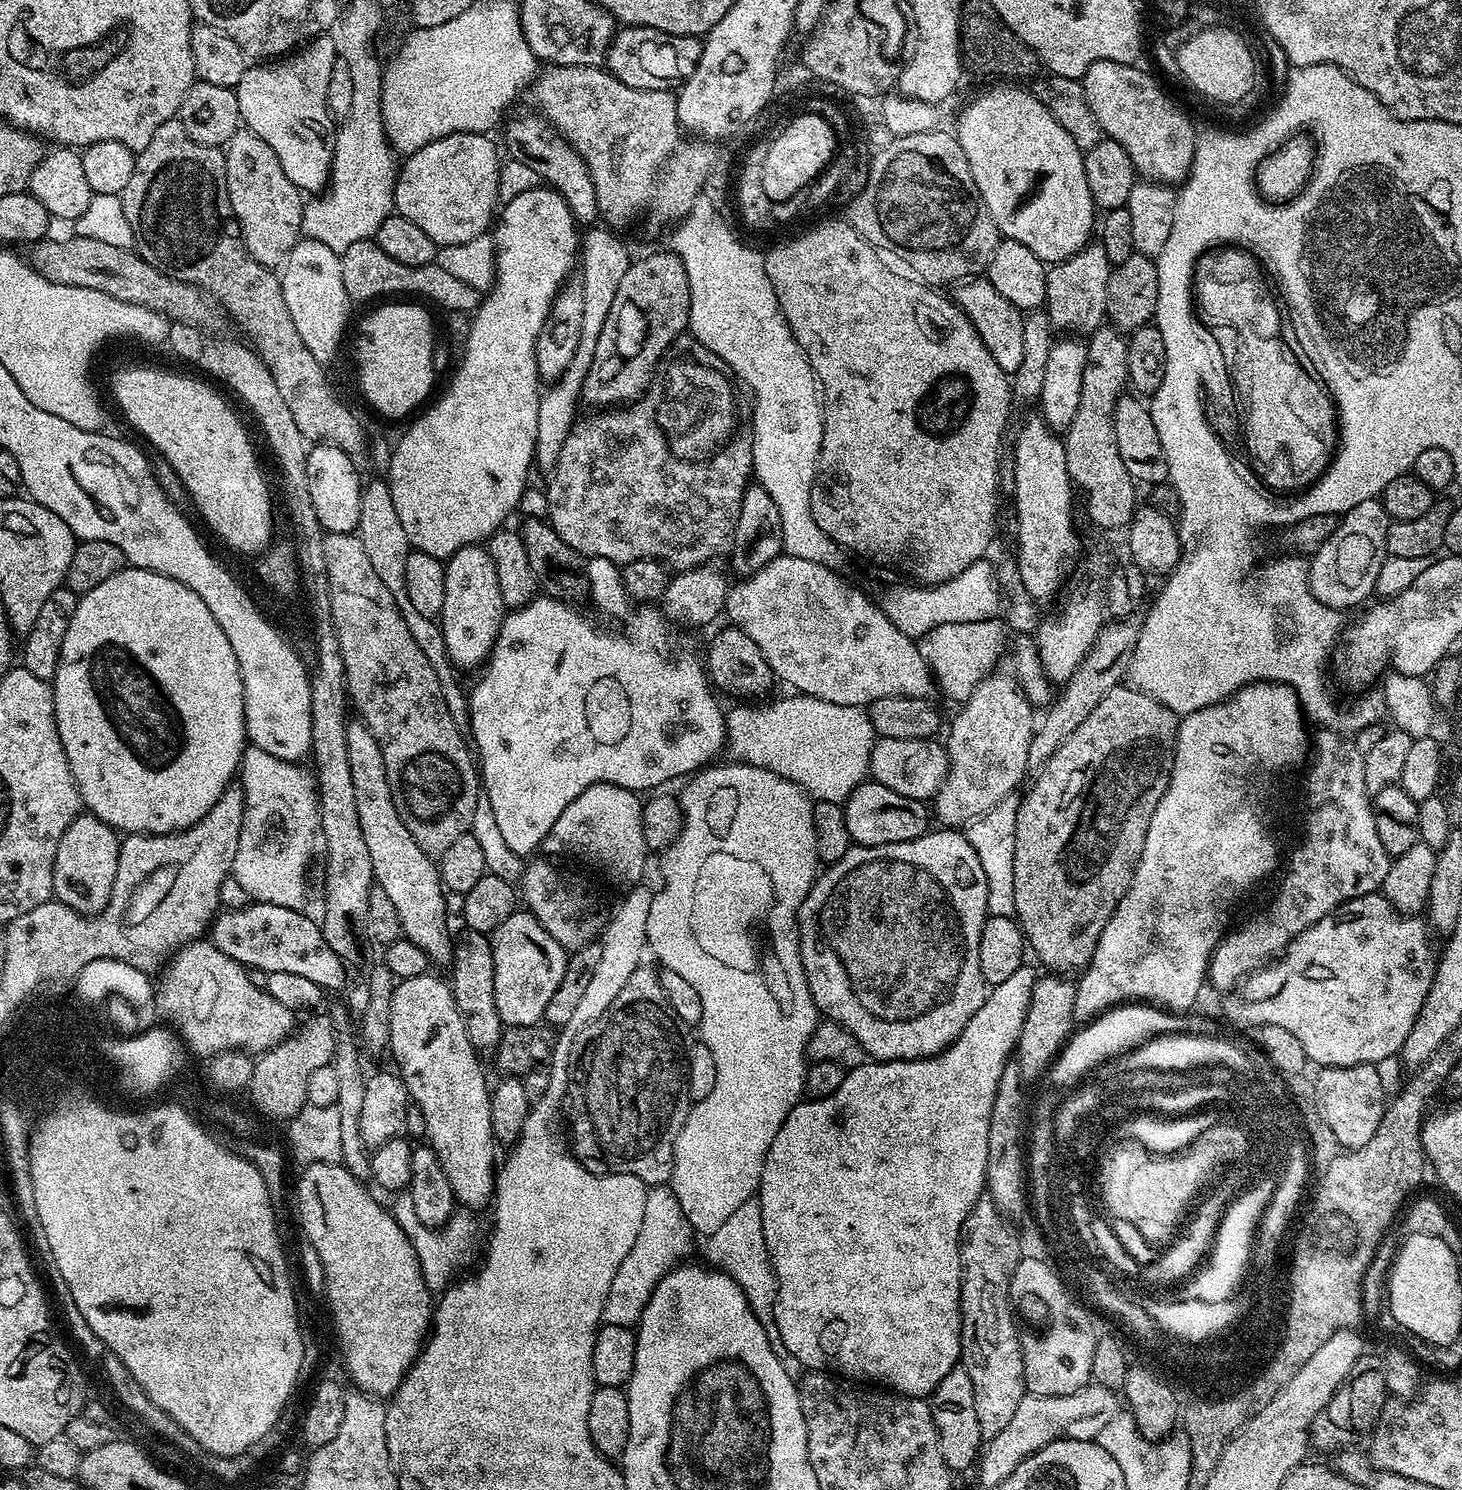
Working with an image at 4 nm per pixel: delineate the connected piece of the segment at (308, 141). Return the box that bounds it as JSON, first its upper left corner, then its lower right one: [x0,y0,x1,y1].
[234,35,337,194]

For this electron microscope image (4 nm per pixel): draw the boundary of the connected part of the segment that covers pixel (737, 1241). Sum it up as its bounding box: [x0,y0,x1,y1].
[703,1198,806,1381]

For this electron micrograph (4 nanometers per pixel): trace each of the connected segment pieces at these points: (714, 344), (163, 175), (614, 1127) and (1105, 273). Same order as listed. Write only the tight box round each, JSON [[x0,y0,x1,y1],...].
[[670,198,838,566],[119,118,366,454],[566,966,690,1186],[1046,242,1113,334]]

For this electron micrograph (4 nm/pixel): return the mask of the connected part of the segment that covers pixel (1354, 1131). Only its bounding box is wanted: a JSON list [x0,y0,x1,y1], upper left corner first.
[1315,1064,1386,1149]

